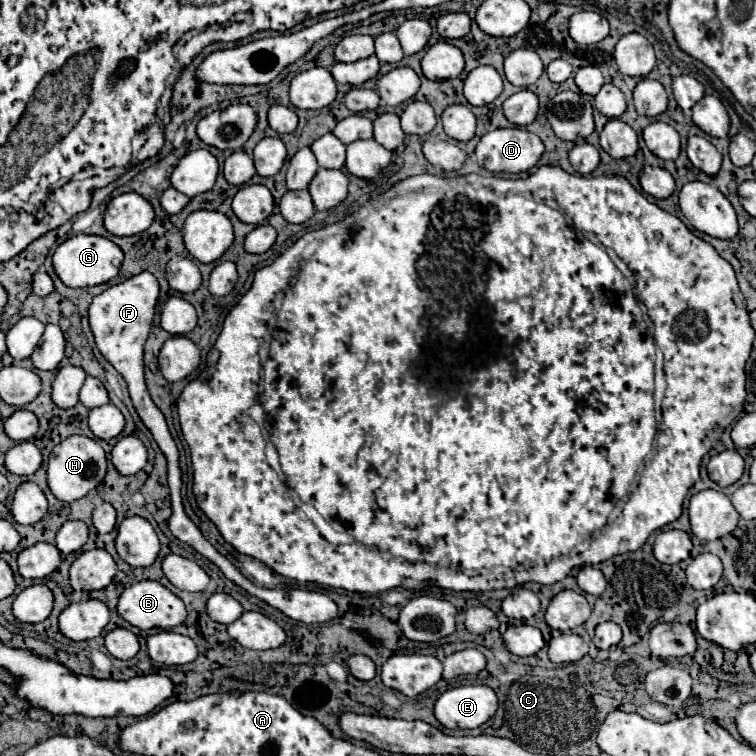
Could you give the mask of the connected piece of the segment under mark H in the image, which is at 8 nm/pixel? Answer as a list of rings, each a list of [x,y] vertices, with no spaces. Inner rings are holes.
[[[69,436],[57,444],[49,456],[47,464],[47,482],[55,498],[63,502],[73,502],[95,490],[107,474],[107,456],[105,450],[87,436]]]

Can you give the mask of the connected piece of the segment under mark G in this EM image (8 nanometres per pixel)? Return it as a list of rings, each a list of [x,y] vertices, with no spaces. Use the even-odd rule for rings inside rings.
[[[87,234],[67,238],[63,244],[59,244],[59,248],[53,254],[53,268],[57,276],[63,280],[63,284],[69,288],[97,286],[109,282],[119,274],[121,262],[123,262],[123,252],[117,244],[113,244],[103,236],[87,236]]]

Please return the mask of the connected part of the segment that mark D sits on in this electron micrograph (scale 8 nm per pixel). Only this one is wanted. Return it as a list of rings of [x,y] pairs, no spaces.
[[[497,128],[487,132],[477,148],[477,164],[487,172],[519,174],[531,170],[543,156],[543,142],[525,128]]]

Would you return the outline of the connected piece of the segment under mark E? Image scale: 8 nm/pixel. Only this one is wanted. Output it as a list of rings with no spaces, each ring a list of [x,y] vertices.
[[[457,686],[439,696],[435,716],[445,728],[471,730],[493,718],[497,708],[497,694],[489,686]]]

